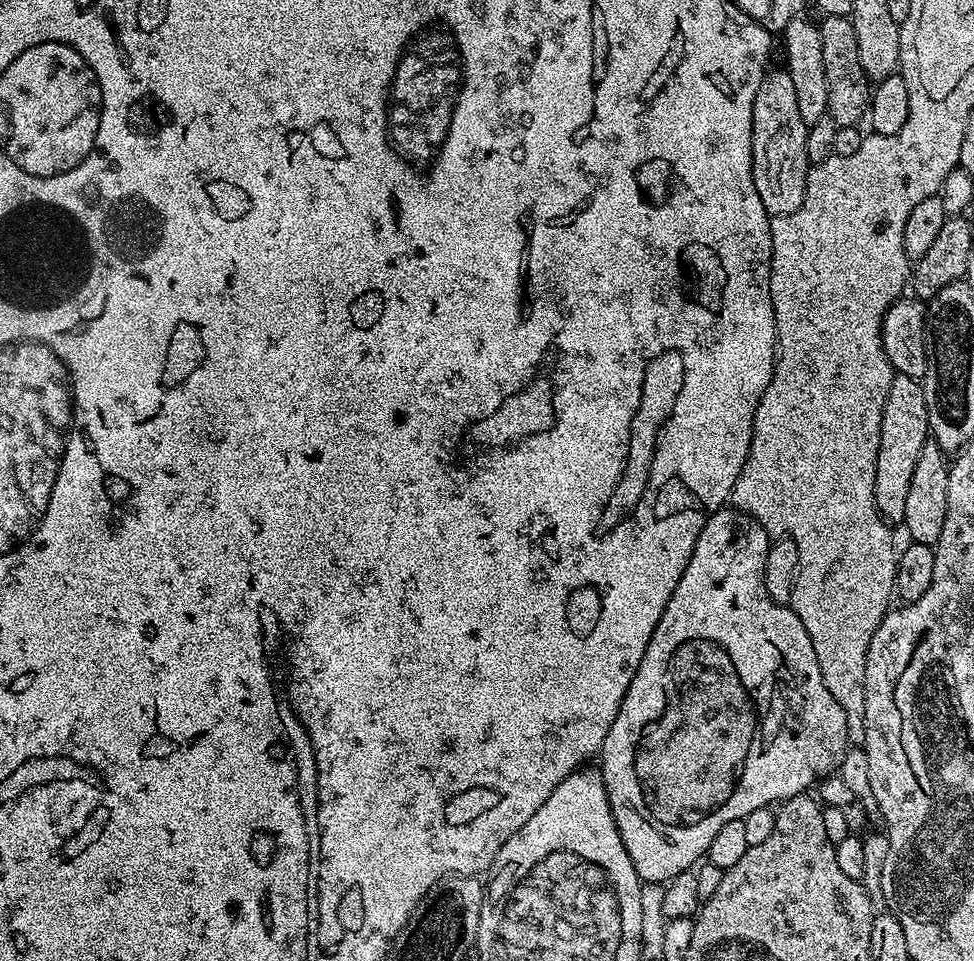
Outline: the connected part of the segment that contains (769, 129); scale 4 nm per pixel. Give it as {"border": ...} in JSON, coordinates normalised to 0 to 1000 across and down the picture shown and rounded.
{"border":[[[808,73],[790,74],[778,89],[772,120],[772,184],[774,198],[792,225],[810,225],[819,219],[828,202],[832,172],[828,160],[830,129],[819,119],[819,101]]]}

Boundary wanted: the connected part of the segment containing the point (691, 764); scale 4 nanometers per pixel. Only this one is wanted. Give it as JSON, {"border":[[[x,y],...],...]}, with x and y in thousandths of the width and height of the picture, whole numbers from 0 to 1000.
{"border":[[[751,527],[736,531],[727,540],[725,547],[721,547],[721,556],[717,556],[713,576],[708,576],[708,585],[700,601],[696,601],[696,610],[692,610],[692,618],[684,635],[680,635],[676,651],[671,651],[671,660],[663,672],[663,681],[659,681],[659,689],[626,755],[626,764],[622,764],[622,772],[616,777],[614,801],[622,818],[622,830],[626,835],[634,868],[639,868],[639,880],[643,880],[643,889],[647,889],[647,897],[651,897],[651,905],[662,920],[681,921],[696,909],[714,904],[726,892],[729,876],[733,876],[733,868],[737,868],[737,864],[741,864],[745,855],[764,853],[771,845],[776,845],[787,837],[796,838],[810,832],[812,828],[829,825],[839,814],[859,802],[873,777],[869,743],[864,735],[856,730],[856,722],[848,718],[848,710],[844,710],[844,697],[840,697],[840,681],[836,681],[836,668],[832,668],[832,660],[828,660],[823,643],[819,643],[819,639],[815,639],[810,630],[795,626],[795,622],[786,618],[784,590],[790,565],[791,556],[773,537],[767,537]]]}

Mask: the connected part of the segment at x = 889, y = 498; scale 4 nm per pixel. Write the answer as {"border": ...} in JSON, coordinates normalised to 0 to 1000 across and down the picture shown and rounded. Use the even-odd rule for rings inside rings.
{"border":[[[917,390],[906,427],[903,467],[897,493],[897,518],[905,537],[913,546],[927,546],[930,535],[930,513],[934,510],[934,496],[947,464],[955,457],[951,414],[948,399],[933,391]]]}

